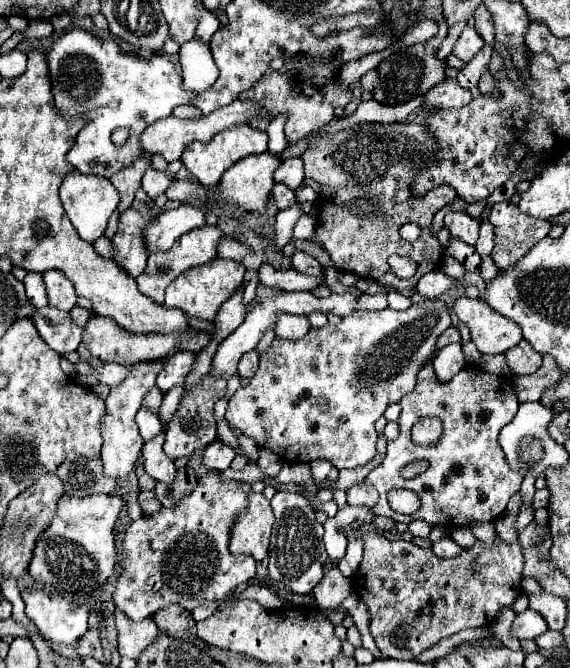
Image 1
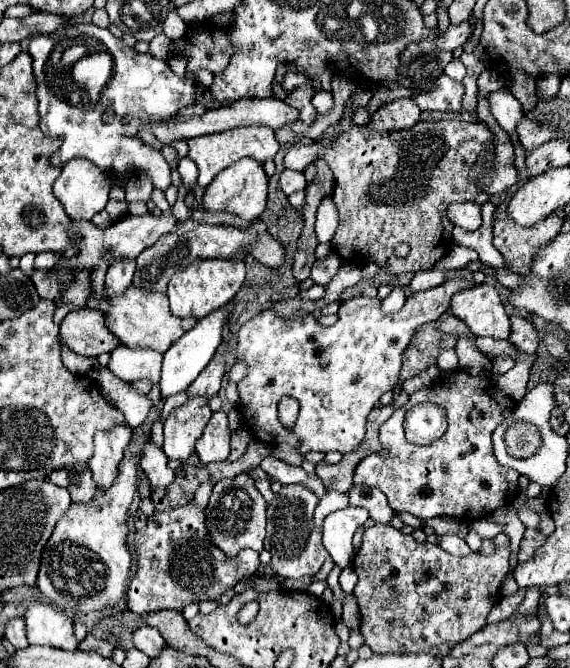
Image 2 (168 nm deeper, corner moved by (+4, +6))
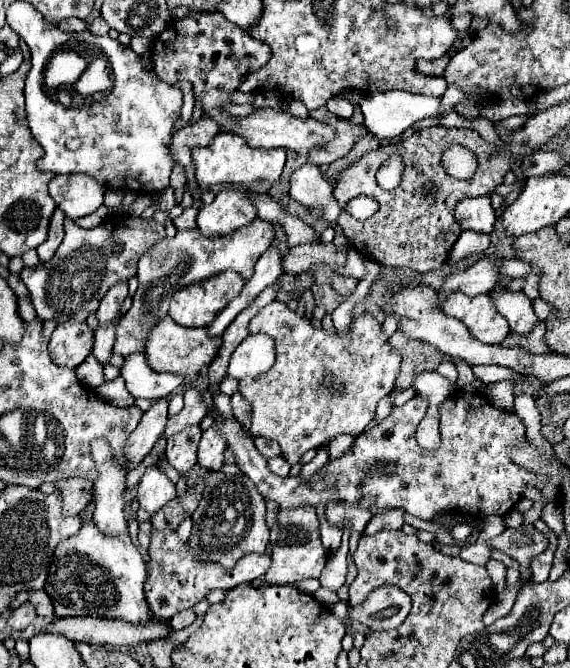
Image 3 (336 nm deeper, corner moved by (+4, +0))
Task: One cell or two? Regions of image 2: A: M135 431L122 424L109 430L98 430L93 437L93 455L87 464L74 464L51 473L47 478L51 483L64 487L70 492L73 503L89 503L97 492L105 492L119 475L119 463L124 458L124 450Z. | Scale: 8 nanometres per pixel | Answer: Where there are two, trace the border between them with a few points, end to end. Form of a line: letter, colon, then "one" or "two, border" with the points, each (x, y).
A: two, border (87, 463), (93, 482), (98, 490)

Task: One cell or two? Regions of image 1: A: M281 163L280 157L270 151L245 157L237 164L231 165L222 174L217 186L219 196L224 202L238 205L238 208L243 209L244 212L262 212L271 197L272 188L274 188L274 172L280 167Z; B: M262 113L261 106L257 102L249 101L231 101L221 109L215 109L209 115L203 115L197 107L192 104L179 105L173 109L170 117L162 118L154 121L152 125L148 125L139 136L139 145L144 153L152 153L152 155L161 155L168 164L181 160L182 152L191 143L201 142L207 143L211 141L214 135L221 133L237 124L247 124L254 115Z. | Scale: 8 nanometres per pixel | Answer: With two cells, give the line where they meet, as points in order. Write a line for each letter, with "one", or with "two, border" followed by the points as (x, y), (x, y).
A: one
B: two, border (203, 115), (197, 118), (186, 119), (171, 116)

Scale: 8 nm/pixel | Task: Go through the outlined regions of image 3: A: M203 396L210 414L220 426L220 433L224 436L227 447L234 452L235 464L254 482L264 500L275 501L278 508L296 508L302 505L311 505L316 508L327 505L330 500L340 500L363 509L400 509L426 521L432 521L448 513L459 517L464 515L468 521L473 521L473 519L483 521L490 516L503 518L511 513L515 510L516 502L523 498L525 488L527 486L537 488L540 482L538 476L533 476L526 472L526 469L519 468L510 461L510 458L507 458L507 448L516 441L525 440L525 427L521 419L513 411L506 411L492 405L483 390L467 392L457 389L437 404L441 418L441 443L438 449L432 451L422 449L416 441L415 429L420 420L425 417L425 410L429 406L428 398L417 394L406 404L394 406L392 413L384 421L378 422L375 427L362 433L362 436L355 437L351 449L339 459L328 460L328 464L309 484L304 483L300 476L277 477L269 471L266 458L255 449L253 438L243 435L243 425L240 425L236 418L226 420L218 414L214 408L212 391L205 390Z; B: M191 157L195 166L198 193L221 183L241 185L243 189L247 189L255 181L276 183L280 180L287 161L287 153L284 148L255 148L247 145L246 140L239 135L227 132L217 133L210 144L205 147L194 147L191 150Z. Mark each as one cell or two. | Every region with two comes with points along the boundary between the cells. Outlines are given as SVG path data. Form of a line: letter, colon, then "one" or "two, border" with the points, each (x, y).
A: one
B: one

